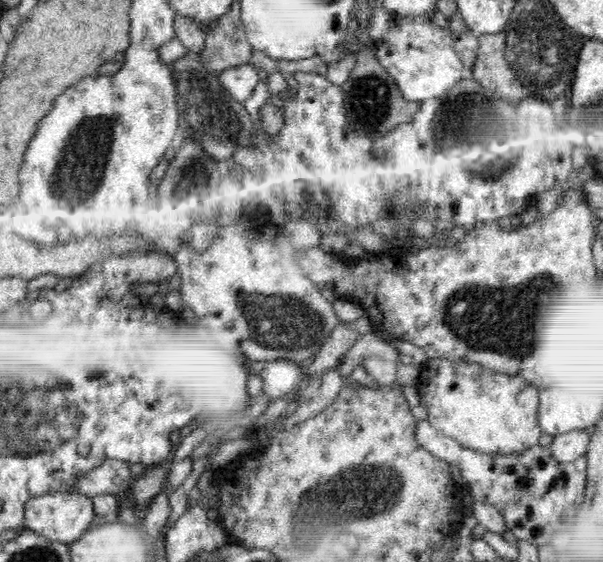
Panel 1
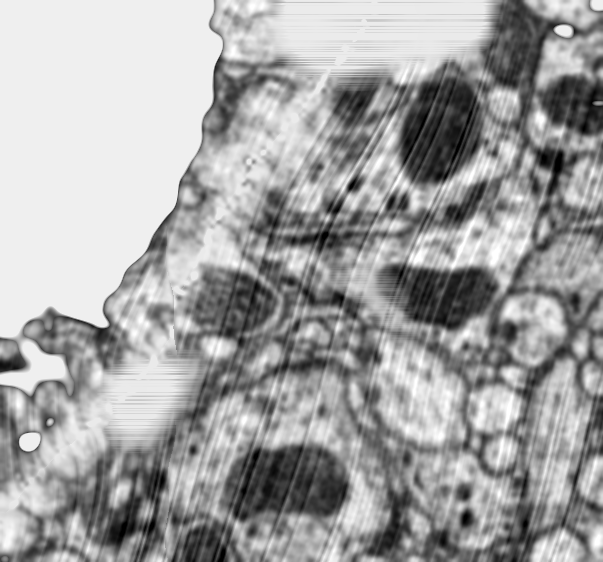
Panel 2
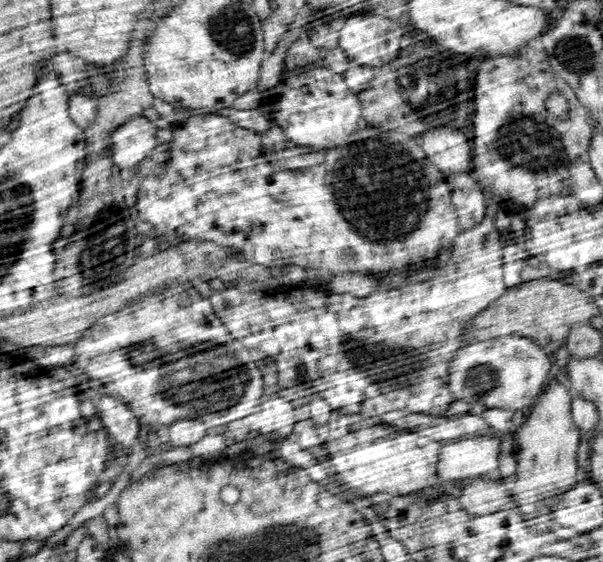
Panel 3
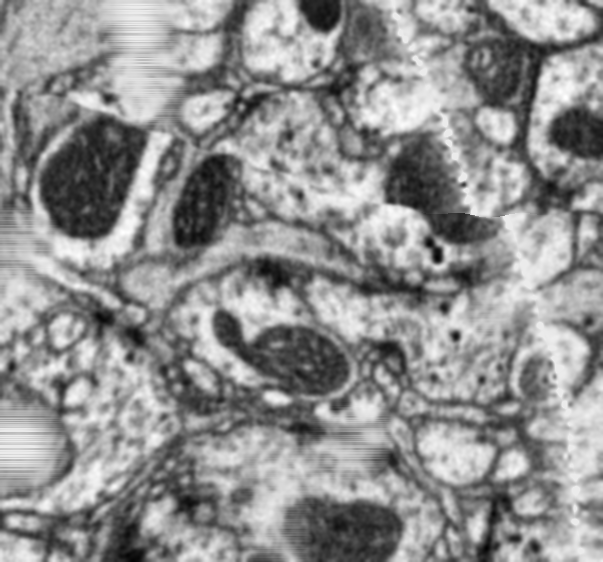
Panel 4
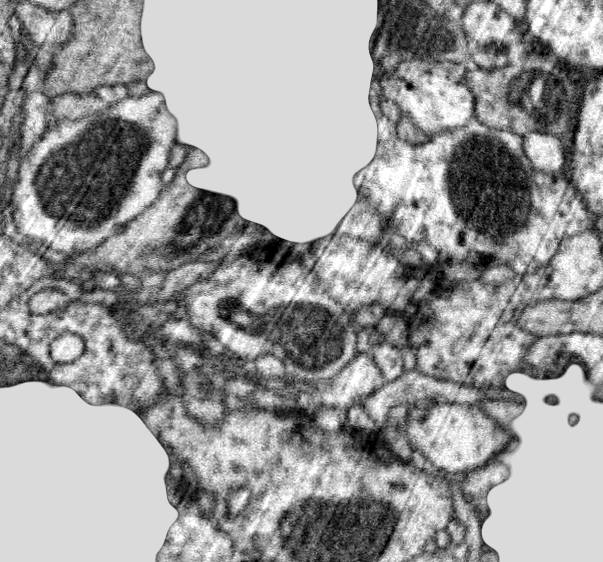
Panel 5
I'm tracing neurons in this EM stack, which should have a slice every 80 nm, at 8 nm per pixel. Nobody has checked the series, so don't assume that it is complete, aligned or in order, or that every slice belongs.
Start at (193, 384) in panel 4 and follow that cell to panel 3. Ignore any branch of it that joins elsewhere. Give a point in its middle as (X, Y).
(114, 416)

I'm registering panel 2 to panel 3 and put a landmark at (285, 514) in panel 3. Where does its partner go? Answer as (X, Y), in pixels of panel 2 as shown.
(319, 440)

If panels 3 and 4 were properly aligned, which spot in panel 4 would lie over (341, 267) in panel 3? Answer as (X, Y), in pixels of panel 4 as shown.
(429, 265)

